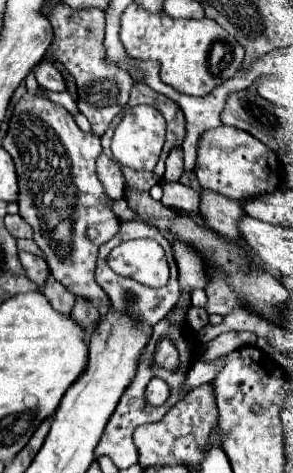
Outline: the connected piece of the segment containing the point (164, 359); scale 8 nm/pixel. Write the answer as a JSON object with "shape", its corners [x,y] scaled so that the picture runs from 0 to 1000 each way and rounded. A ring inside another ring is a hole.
{"shape":[[[573,708],[539,721],[526,751],[532,751],[526,763],[532,763],[553,780],[601,784],[601,780],[614,776],[614,767],[608,767],[608,738],[601,738],[601,729],[587,725],[587,717],[580,717]]]}

